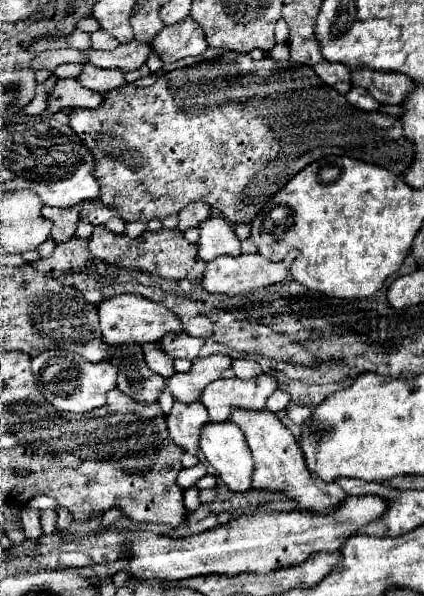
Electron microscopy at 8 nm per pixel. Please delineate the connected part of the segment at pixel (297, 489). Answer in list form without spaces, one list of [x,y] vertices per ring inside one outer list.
[[[232,409],[230,421],[234,421],[242,429],[242,433],[246,435],[246,443],[252,451],[254,459],[252,487],[286,491],[292,499],[298,501],[302,511],[324,513],[336,507],[342,499],[346,499],[346,493],[336,483],[328,485],[326,481],[320,481],[316,473],[308,473],[308,467],[304,465],[304,455],[300,453],[300,445],[296,443],[290,429],[286,429],[274,413],[268,413],[266,409],[260,413],[252,413],[248,409]]]

